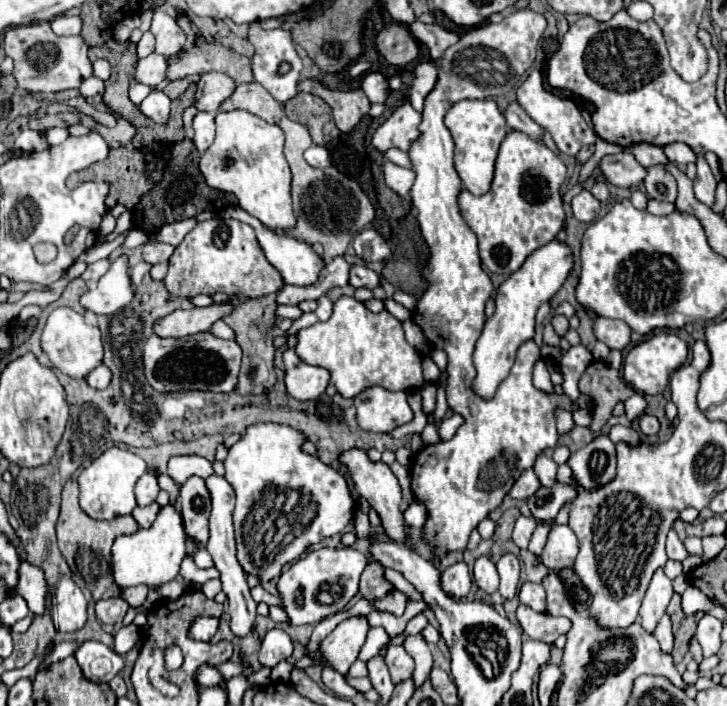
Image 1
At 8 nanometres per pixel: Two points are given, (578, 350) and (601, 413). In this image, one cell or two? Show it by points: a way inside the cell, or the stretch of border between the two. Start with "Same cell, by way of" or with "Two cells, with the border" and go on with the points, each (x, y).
Two cells, with the border (580, 393), (578, 388), (579, 379), (582, 378), (583, 373), (587, 370), (587, 367), (594, 361)

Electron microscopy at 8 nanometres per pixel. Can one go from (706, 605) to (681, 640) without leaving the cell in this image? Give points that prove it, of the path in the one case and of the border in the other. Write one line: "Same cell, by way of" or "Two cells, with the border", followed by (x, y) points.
Two cells, with the border (681, 594), (681, 605), (683, 611), (687, 615), (695, 615), (695, 613), (698, 612), (705, 612), (706, 614)

